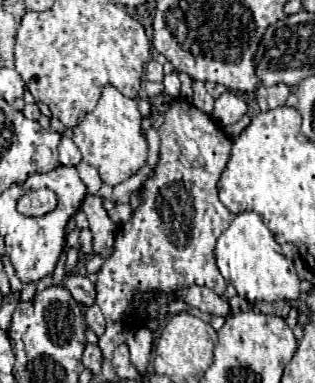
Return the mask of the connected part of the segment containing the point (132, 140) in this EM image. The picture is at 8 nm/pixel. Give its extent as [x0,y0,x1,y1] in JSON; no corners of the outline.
[72,85,148,187]

